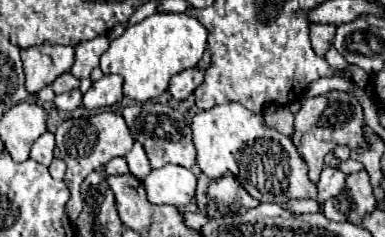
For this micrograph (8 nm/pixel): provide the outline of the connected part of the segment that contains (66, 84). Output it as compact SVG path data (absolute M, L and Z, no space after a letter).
M64 73L64 75L60 75L50 87L52 87L52 91L54 91L56 95L60 95L60 93L66 93L66 91L78 89L78 85L80 85L80 81L78 81L76 77L72 77L70 73Z

